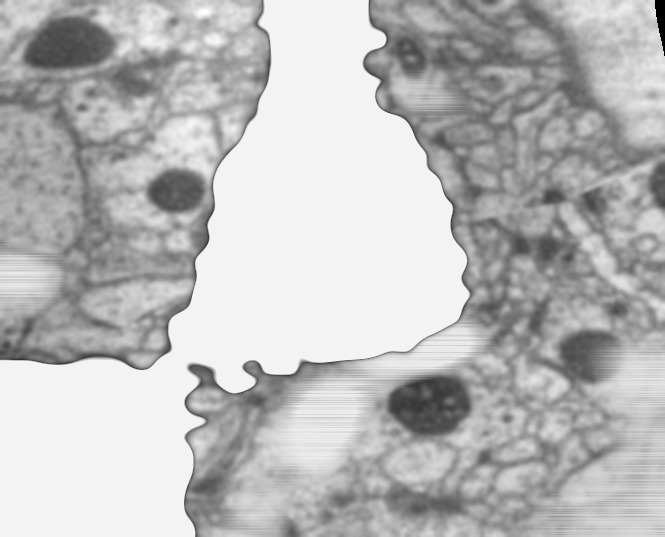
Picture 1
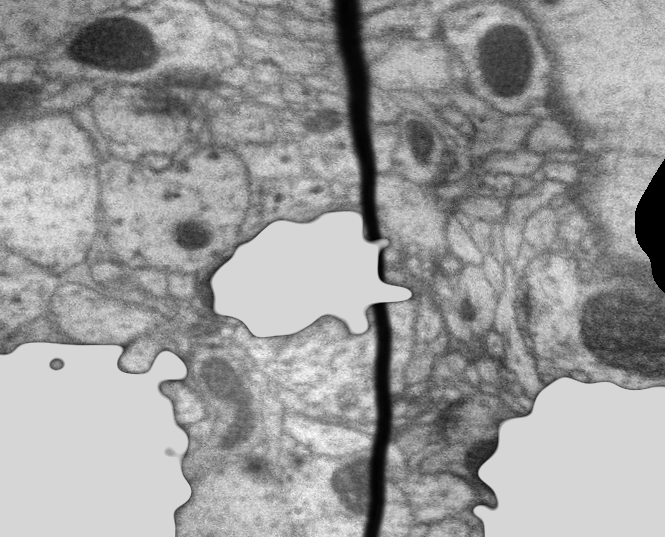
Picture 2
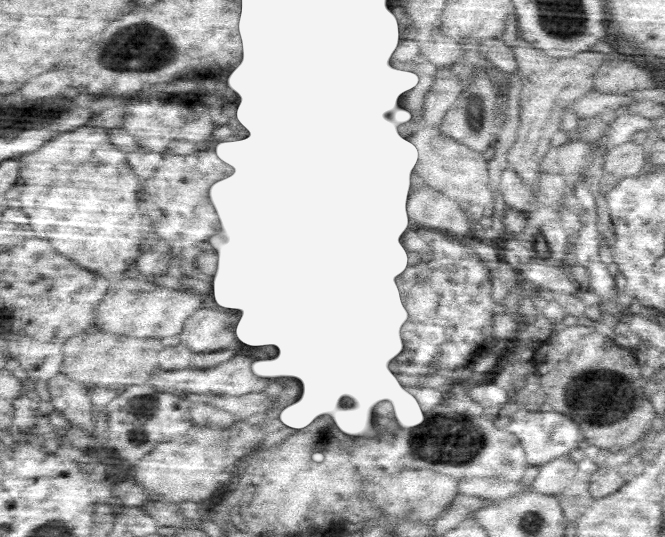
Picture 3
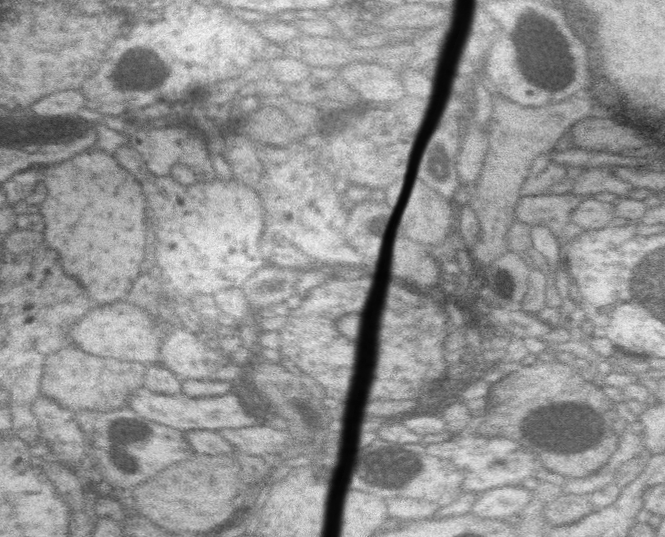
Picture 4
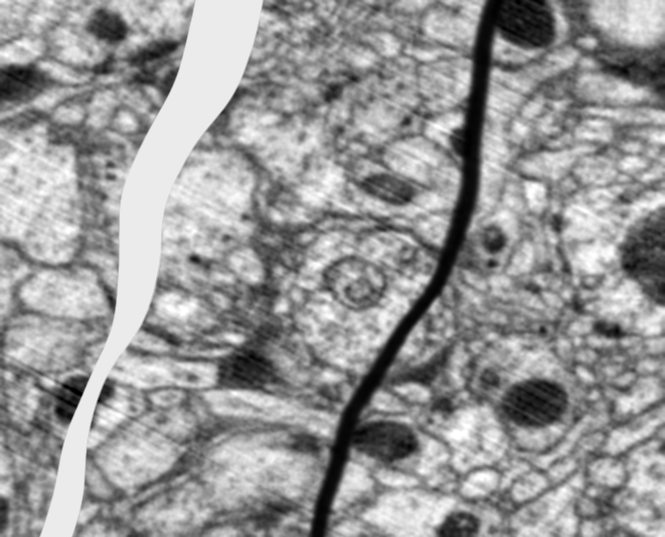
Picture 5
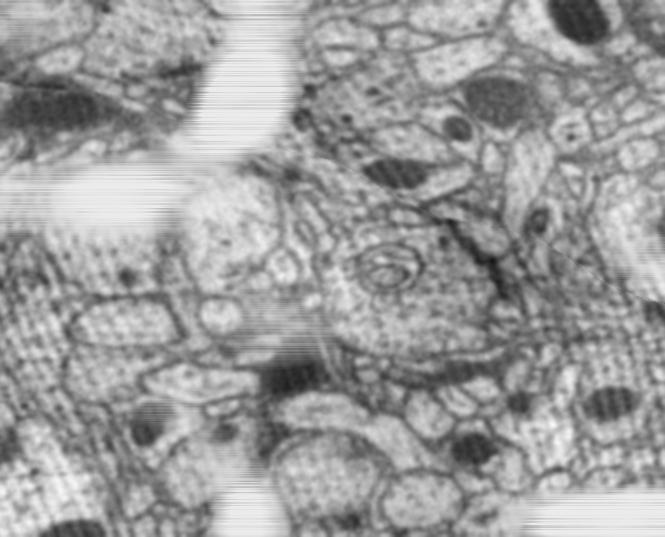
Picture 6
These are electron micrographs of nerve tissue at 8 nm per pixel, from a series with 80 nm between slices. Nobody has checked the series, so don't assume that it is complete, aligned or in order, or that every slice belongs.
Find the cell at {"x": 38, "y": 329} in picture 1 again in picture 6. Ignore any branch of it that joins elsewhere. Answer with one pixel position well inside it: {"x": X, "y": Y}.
{"x": 96, "y": 374}

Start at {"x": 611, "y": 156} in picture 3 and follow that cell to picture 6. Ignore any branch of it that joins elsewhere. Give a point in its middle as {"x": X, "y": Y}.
{"x": 637, "y": 155}

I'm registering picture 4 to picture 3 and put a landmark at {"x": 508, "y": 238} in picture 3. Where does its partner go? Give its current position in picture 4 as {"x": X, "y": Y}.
{"x": 472, "y": 285}

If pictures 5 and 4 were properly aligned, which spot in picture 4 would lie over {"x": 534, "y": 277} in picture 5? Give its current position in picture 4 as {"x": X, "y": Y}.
{"x": 546, "y": 311}

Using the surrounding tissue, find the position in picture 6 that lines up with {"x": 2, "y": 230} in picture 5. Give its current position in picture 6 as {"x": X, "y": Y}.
{"x": 74, "y": 264}

